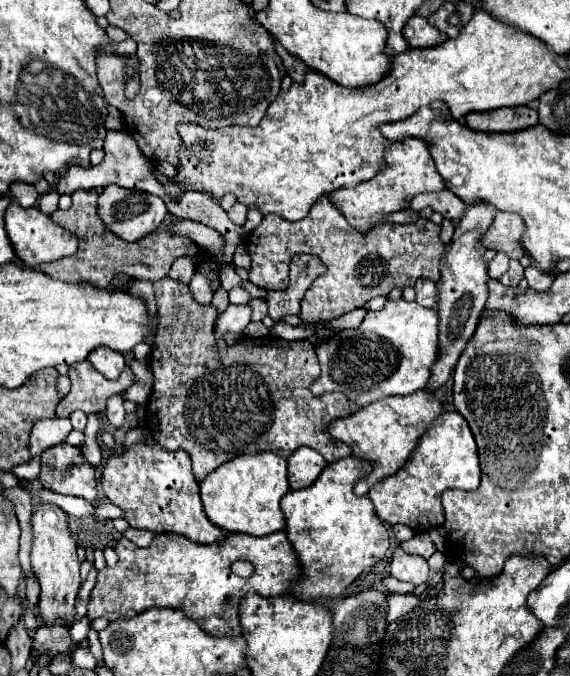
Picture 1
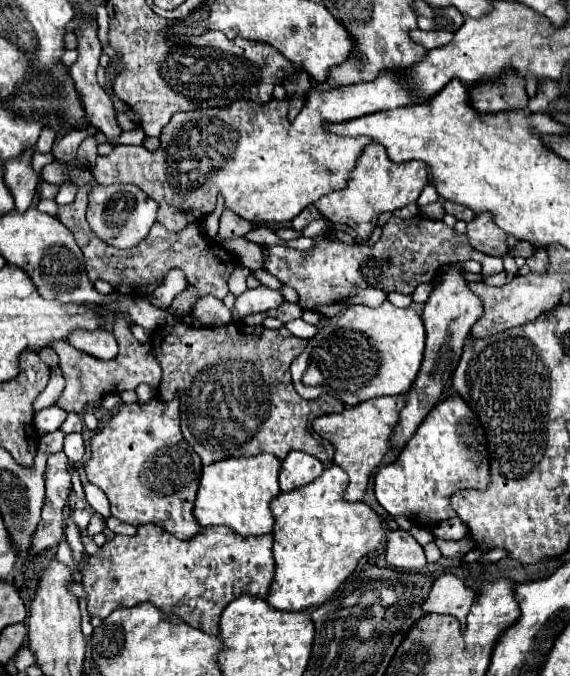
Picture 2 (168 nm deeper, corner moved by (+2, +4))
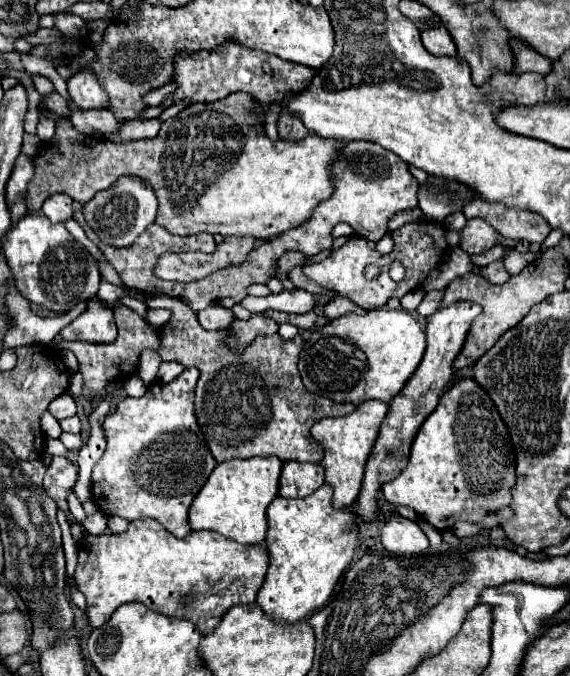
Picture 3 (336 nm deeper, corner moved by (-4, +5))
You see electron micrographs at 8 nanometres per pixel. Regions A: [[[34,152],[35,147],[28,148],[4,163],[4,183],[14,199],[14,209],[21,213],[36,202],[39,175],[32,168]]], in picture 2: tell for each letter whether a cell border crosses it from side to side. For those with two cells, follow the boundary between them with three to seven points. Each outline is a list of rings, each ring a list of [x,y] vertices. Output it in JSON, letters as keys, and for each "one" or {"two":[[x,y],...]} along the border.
{"A":"one"}

